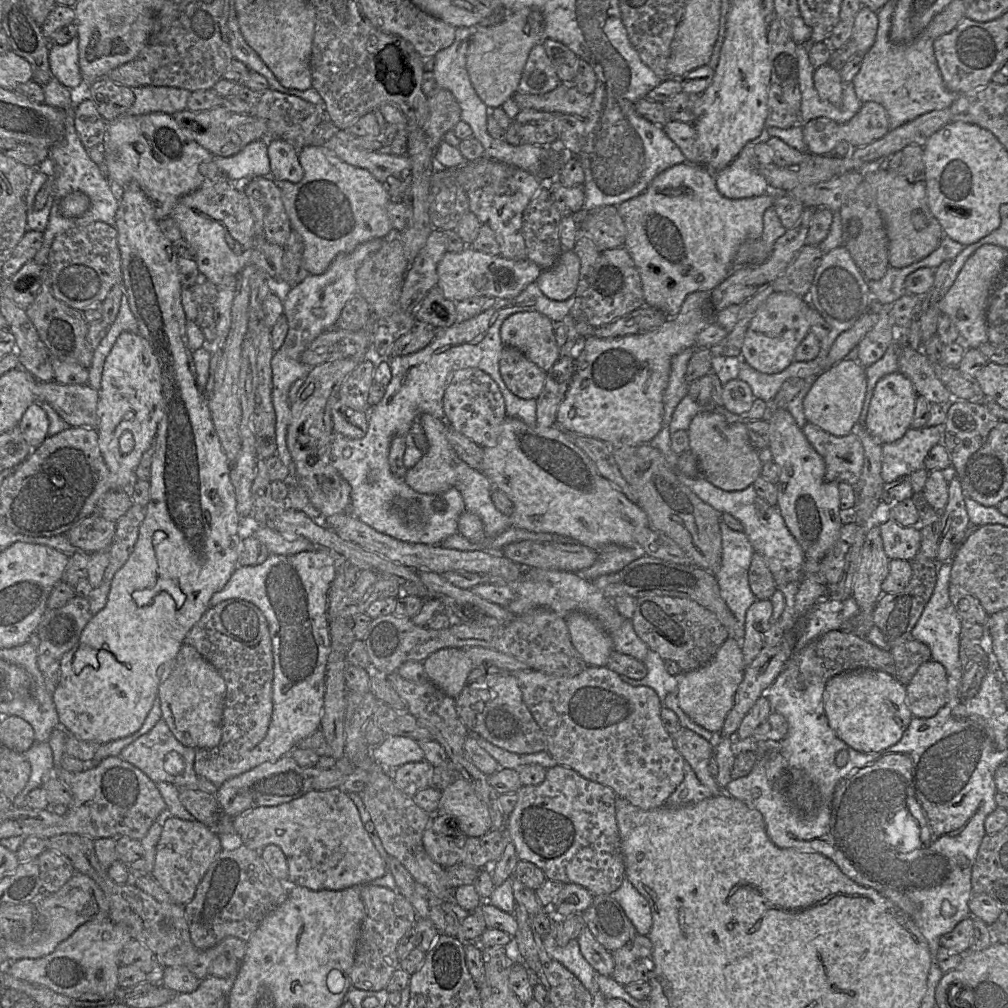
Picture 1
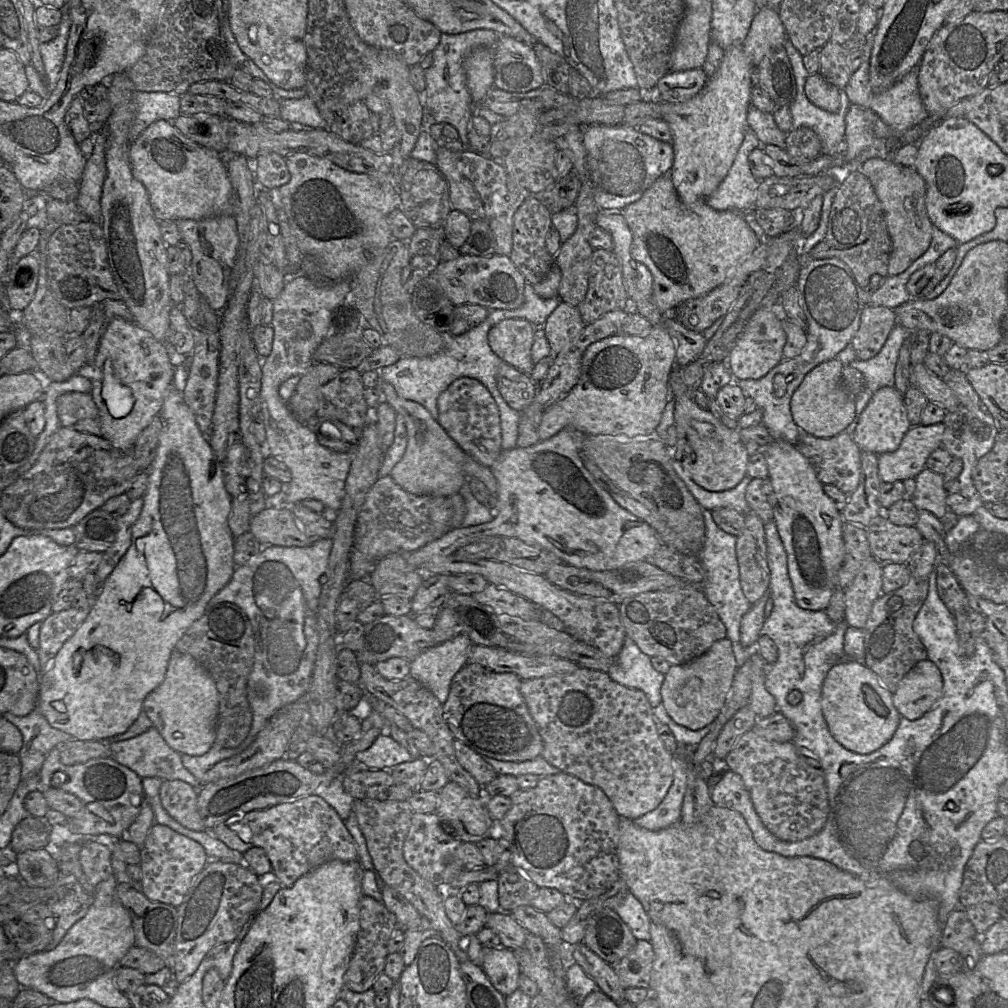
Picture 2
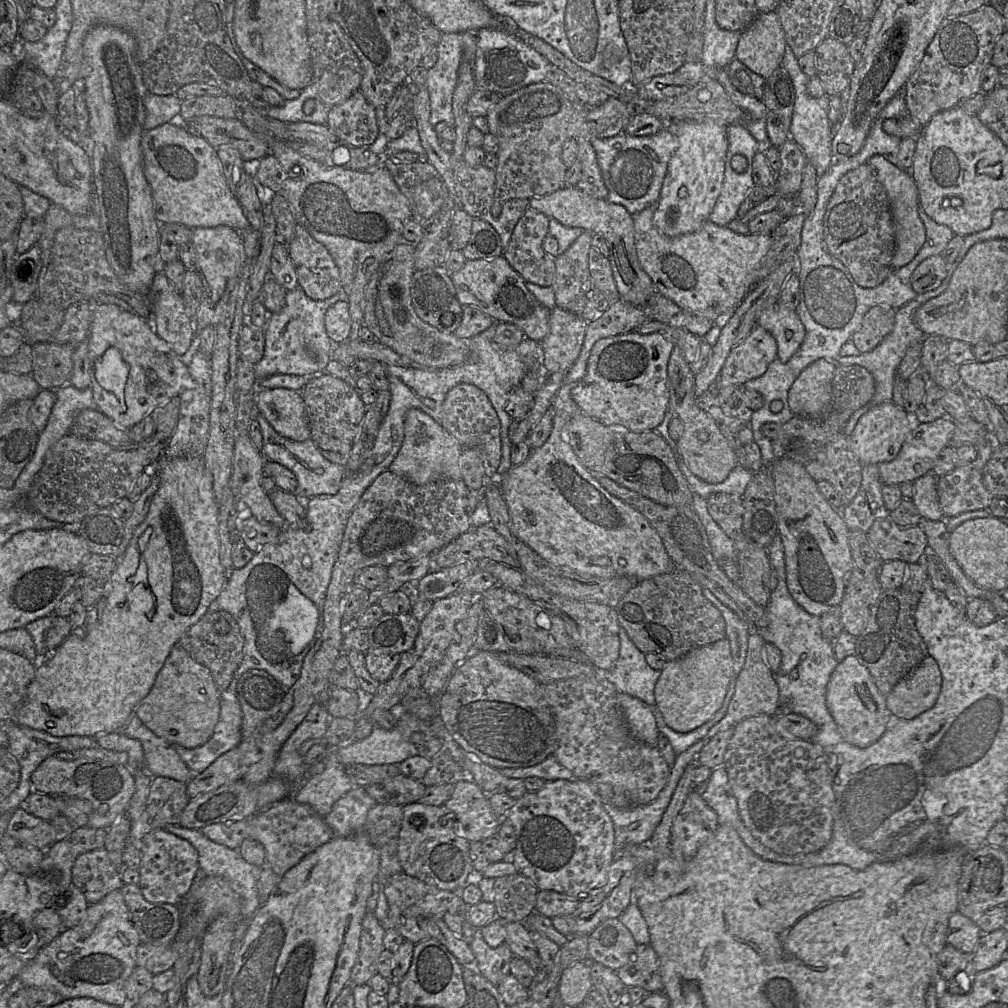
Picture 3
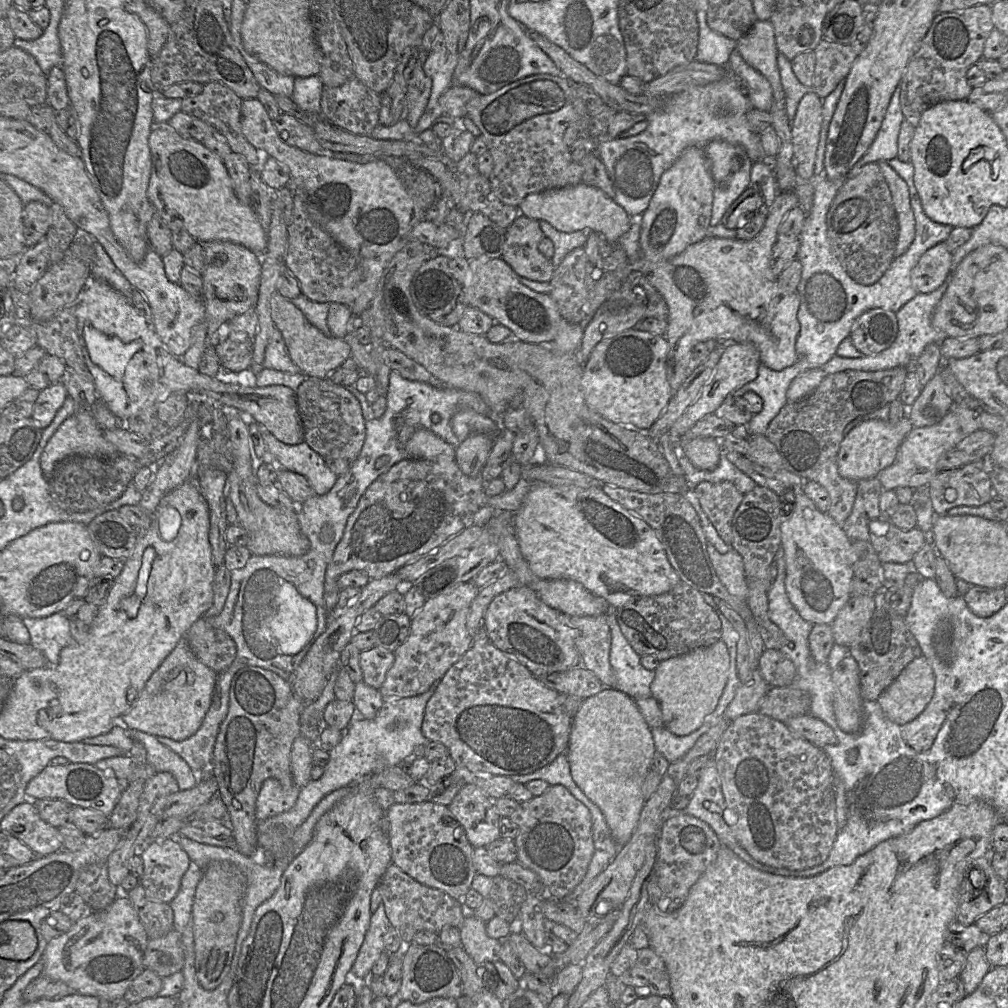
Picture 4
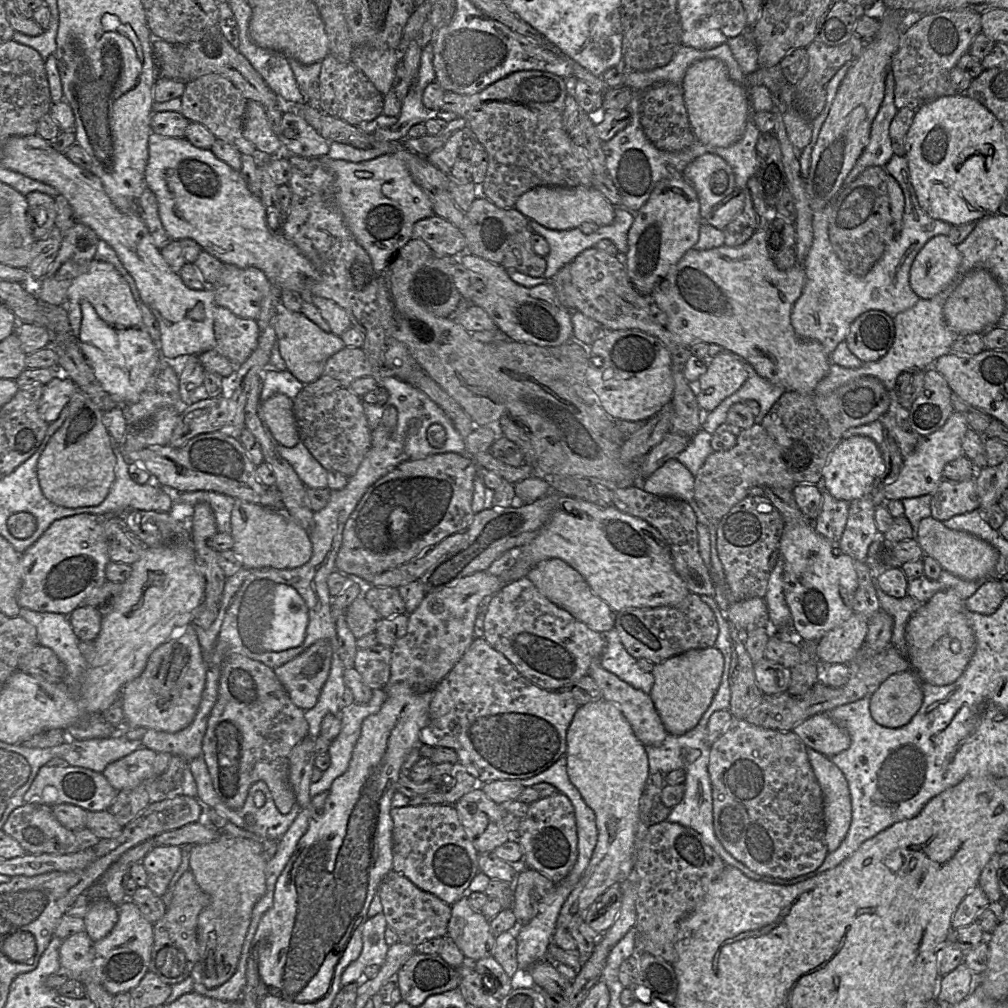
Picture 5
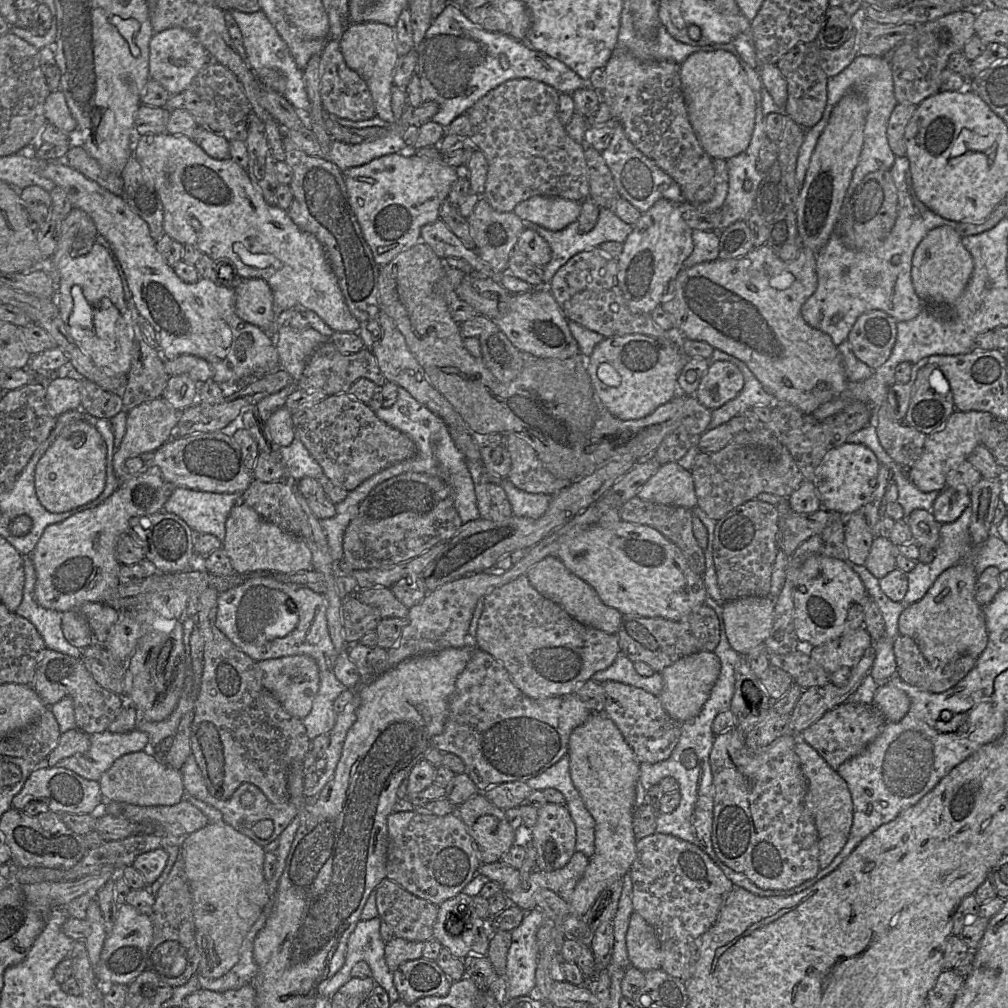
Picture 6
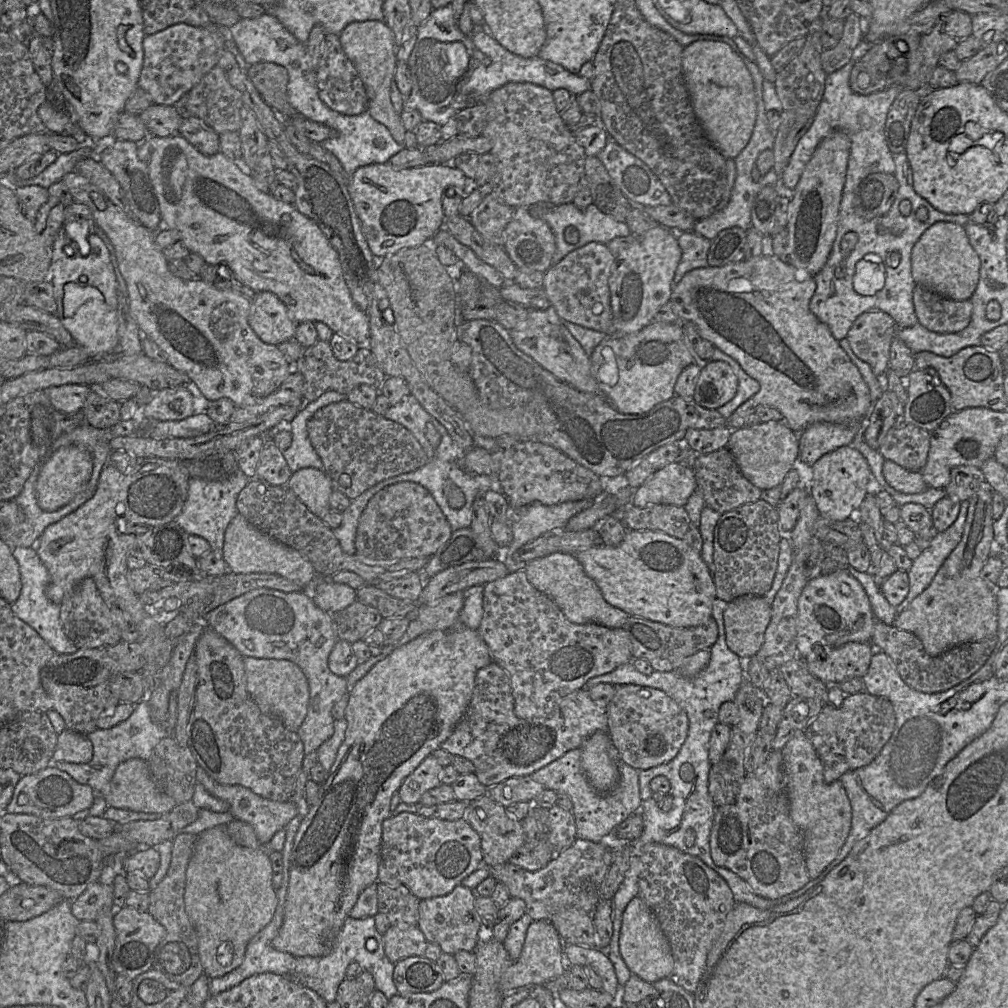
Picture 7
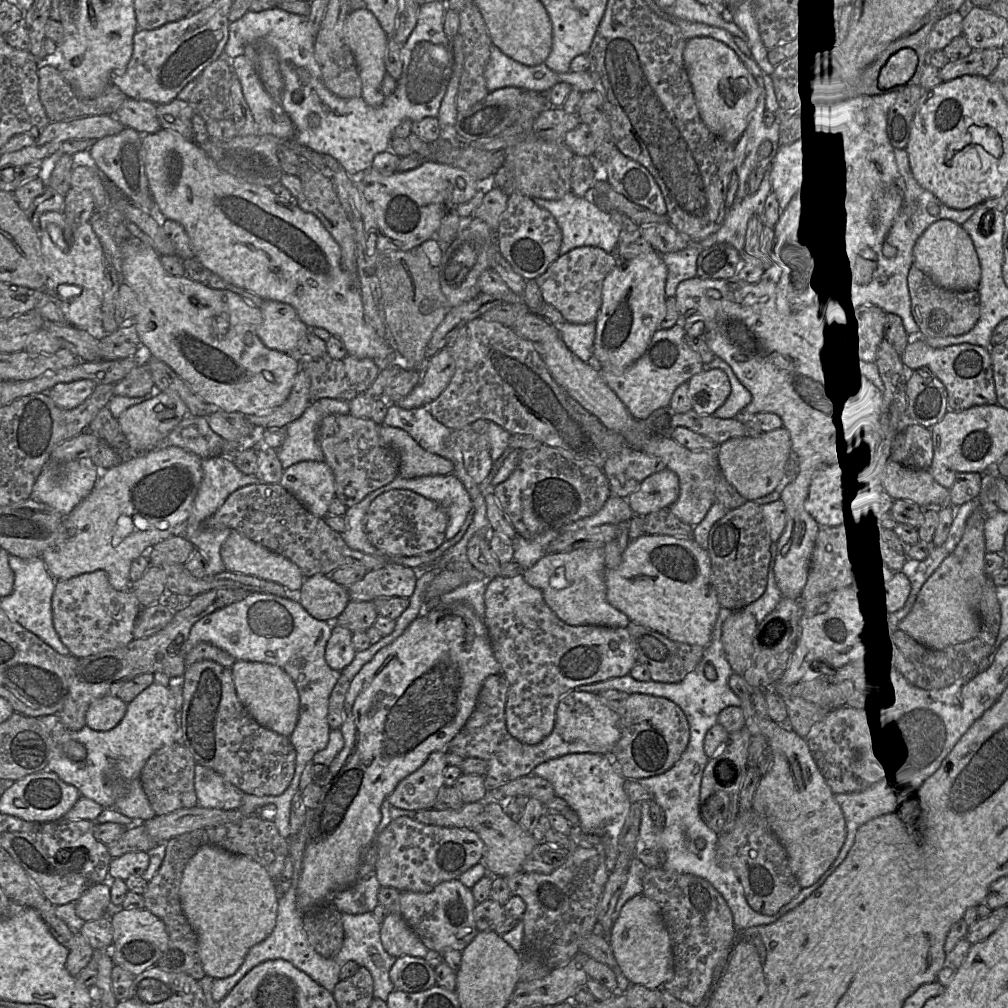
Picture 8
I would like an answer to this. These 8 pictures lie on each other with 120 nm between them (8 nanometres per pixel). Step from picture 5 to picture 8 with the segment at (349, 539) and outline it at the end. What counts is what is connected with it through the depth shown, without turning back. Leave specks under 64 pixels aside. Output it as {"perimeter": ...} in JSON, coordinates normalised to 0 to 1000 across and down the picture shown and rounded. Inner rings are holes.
{"perimeter":[[[389,485],[374,492],[361,514],[361,527],[367,539],[384,555],[413,552],[434,545],[442,535],[442,507],[433,498],[403,485]]]}

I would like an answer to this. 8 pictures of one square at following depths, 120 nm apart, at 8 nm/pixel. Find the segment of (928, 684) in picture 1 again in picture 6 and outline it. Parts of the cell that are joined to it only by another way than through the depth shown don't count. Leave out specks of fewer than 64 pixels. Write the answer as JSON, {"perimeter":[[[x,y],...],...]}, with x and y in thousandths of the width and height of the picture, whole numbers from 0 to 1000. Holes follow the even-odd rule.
{"perimeter":[[[880,676],[872,678],[867,690],[867,699],[879,716],[892,716],[902,705],[903,693],[897,686]]]}

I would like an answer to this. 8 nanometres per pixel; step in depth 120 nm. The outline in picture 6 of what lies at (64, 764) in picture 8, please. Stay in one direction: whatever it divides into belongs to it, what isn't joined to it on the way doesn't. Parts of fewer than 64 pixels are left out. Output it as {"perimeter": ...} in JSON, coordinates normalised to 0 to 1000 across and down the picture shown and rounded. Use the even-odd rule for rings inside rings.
{"perimeter":[[[137,722],[125,727],[105,724],[88,731],[90,740],[86,747],[63,752],[56,760],[68,763],[86,774],[99,775],[116,753],[149,741],[148,730]]]}

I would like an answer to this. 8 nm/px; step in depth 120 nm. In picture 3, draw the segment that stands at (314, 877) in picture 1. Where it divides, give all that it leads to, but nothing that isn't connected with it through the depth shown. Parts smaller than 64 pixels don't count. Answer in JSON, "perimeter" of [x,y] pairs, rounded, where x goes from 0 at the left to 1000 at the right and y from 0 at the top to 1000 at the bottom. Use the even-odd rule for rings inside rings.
{"perimeter":[[[289,791],[239,814],[209,817],[201,820],[199,825],[208,833],[231,843],[236,843],[245,831],[257,834],[263,842],[264,856],[279,871],[304,848],[333,830],[321,811],[308,799],[296,797]]]}

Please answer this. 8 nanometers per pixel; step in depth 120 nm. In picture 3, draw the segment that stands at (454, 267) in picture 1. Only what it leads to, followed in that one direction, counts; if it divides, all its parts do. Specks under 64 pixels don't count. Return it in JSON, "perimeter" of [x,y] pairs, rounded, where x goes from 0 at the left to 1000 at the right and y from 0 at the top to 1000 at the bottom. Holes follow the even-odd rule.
{"perimeter":[[[497,253],[484,257],[462,258],[458,266],[447,271],[452,294],[458,304],[470,304],[491,318],[508,320],[519,327],[522,335],[538,339],[545,327],[548,308],[538,303],[524,288],[522,279]]]}

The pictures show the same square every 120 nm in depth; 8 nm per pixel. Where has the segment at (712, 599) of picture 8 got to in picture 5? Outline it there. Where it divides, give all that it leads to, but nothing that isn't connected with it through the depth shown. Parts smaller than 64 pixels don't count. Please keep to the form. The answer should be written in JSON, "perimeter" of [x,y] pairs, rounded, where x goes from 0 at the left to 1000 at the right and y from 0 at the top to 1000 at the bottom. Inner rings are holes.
{"perimeter":[[[570,493],[561,494],[533,532],[516,546],[518,556],[527,557],[527,564],[540,556],[548,554],[559,556],[580,573],[587,586],[609,607],[624,602],[670,601],[685,587],[671,568],[665,544],[655,528],[640,516],[618,509],[609,501],[596,503]]]}

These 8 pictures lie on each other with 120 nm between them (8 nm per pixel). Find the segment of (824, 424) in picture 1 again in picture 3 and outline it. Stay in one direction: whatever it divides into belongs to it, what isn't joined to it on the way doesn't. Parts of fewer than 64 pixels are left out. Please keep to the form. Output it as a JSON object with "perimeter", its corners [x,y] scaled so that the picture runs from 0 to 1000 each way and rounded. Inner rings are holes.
{"perimeter":[[[813,356],[798,366],[782,389],[784,407],[791,413],[813,415],[822,407],[830,361]]]}

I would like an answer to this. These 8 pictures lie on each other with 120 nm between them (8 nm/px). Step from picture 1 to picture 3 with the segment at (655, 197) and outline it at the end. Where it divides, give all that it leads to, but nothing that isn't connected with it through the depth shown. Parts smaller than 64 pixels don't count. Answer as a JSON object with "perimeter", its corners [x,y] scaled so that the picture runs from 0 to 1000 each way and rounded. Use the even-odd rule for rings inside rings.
{"perimeter":[[[650,203],[628,213],[631,248],[636,265],[647,277],[651,288],[674,305],[685,309],[707,306],[713,313],[711,321],[715,321],[733,304],[751,280],[752,270],[766,244],[766,232],[737,233],[702,217],[690,230],[664,235],[649,221],[649,210]]]}

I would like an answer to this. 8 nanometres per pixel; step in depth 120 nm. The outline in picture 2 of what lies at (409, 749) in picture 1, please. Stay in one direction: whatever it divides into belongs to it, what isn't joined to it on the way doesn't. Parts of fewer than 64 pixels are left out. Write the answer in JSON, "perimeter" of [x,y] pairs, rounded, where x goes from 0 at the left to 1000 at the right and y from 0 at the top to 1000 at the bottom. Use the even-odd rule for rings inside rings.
{"perimeter":[[[385,718],[370,739],[353,750],[355,758],[366,763],[380,764],[388,764],[391,760],[410,753],[407,746],[388,731]]]}

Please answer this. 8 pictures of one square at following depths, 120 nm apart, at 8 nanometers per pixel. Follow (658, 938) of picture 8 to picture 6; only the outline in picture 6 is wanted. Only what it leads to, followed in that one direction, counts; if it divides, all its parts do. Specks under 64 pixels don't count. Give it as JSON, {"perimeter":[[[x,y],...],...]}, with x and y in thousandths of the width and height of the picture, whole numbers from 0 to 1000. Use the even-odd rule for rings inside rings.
{"perimeter":[[[631,905],[625,909],[621,927],[625,955],[637,964],[656,961],[658,947],[649,922]]]}

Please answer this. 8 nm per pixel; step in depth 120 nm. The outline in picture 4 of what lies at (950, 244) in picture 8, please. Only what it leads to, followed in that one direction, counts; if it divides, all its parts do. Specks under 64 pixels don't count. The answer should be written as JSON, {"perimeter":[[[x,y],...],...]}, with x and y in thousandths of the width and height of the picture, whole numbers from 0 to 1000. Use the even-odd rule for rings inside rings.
{"perimeter":[[[934,240],[921,247],[904,270],[907,287],[914,292],[921,292],[932,286],[939,277],[945,251]]]}

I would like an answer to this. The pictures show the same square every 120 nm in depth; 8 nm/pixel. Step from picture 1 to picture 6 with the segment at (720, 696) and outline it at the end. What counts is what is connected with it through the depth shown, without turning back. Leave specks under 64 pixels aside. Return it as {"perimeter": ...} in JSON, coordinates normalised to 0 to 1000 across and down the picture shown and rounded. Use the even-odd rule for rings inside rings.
{"perimeter":[[[695,646],[679,651],[659,663],[655,667],[658,683],[653,691],[663,709],[676,718],[691,710],[704,690],[714,664],[714,654],[708,646]]]}

